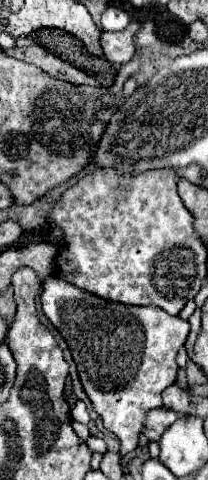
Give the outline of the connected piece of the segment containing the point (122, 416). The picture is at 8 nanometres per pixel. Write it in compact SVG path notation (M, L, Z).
M47 278L43 282L41 304L45 316L51 320L51 324L61 332L61 336L69 344L69 350L79 370L79 378L83 382L89 400L93 402L95 412L101 416L105 428L121 440L119 454L121 456L129 454L131 450L137 448L139 434L145 422L145 412L159 408L161 392L175 382L175 374L179 368L175 356L187 340L189 322L181 320L179 316L169 316L165 310L157 306L125 306L125 304L101 300L59 278Z

